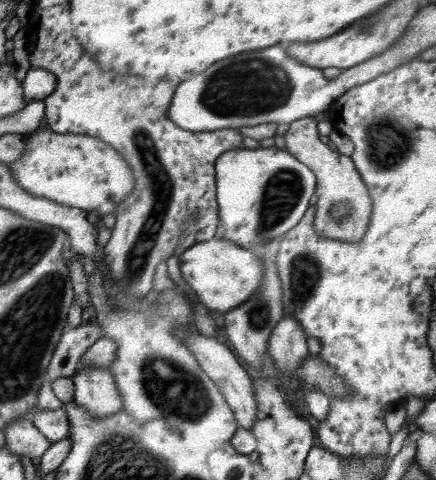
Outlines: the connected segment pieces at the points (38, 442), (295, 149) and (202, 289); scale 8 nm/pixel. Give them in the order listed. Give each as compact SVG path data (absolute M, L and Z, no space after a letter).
M29 418L11 421L4 428L5 448L13 455L33 458L42 458L44 452L52 446L34 427Z
M304 117L290 123L288 131L283 134L287 152L305 164L317 177L317 205L314 214L314 230L318 235L358 243L364 240L368 221L372 215L372 200L368 187L361 174L356 170L352 158L340 154L320 140L317 122L314 117Z
M210 239L204 242L196 242L190 248L186 248L178 258L181 275L186 284L196 292L199 302L212 311L228 312L228 310L244 304L262 286L264 262L262 262L259 254L253 250L240 248L240 246L236 246L236 244L232 244L226 239Z

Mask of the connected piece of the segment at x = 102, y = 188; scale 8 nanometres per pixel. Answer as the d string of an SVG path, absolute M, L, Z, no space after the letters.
M36 129L28 134L22 155L6 166L24 192L62 206L79 208L86 213L98 212L100 218L114 212L116 206L130 196L136 184L124 157L102 139L72 133L60 134L50 129Z

